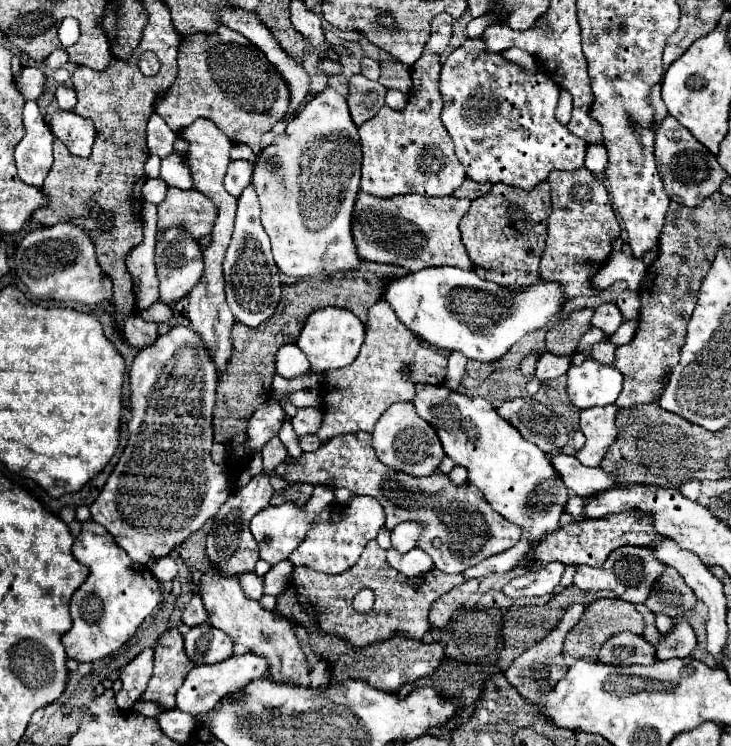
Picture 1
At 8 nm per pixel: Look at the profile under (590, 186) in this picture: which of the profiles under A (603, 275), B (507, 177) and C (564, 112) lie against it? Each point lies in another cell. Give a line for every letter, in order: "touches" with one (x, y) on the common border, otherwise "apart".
A: touches (596, 274)
B: touches (563, 170)
C: apart

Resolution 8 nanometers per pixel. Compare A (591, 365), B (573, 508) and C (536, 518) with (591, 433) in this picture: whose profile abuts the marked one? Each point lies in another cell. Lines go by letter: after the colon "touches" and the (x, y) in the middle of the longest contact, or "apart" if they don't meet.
A: touches (598, 406)
B: apart
C: apart

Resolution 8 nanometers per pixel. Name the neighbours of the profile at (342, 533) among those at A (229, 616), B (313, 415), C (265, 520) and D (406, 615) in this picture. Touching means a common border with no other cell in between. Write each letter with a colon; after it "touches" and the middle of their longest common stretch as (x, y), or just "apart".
A: apart
B: apart
C: touches (307, 529)
D: touches (341, 571)

